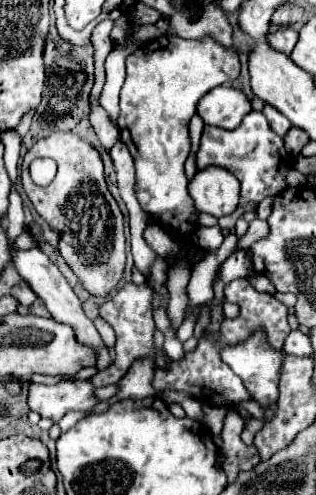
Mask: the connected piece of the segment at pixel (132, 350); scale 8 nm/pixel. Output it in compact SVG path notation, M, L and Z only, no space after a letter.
M126 284L118 294L114 294L112 298L108 298L102 306L100 306L100 316L114 328L116 332L116 360L112 362L110 368L94 374L90 380L92 384L96 384L96 388L102 386L110 386L116 384L130 368L130 364L138 358L138 356L154 356L154 342L152 342L152 334L154 334L154 320L152 320L152 308L150 308L150 300L152 300L152 292L146 284Z

